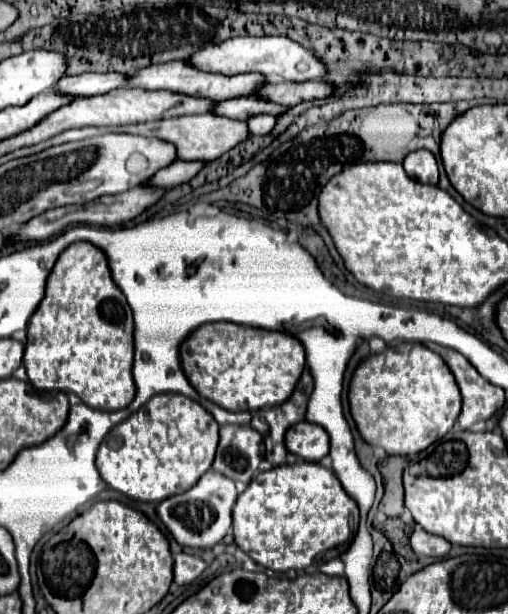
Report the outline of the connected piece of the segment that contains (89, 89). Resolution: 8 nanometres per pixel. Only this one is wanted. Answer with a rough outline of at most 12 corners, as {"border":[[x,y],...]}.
{"border":[[117,72],[63,76],[55,88],[71,96],[107,94],[125,86]]}

